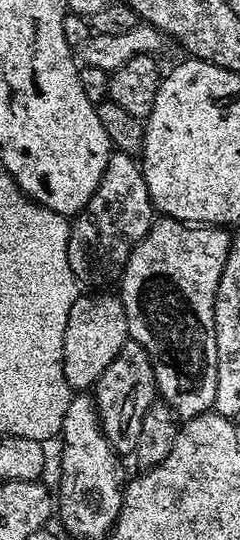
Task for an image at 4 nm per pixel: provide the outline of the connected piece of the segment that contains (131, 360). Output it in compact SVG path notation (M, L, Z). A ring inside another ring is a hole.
M126 340L92 388L94 405L98 408L98 421L115 453L133 454L144 424L144 415L148 407L154 405L157 391L156 375L148 351L144 351L140 343Z

